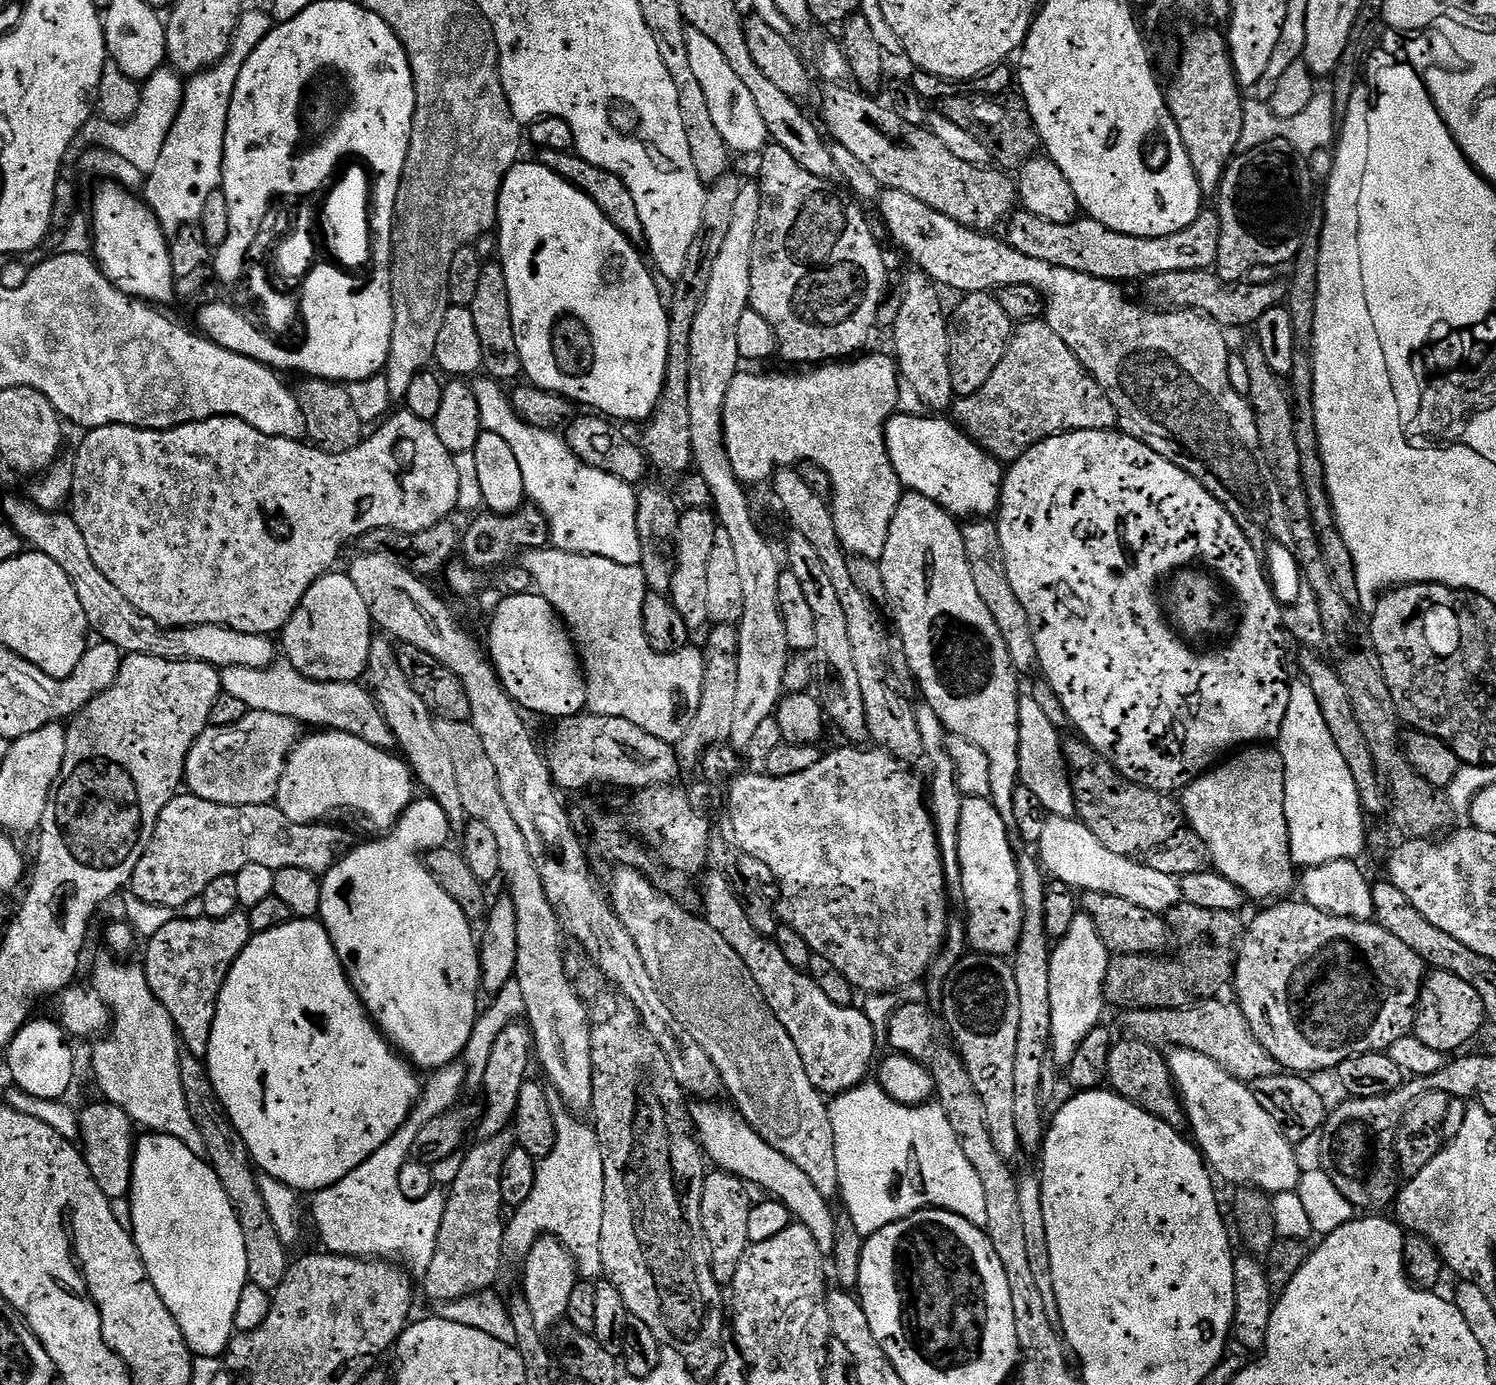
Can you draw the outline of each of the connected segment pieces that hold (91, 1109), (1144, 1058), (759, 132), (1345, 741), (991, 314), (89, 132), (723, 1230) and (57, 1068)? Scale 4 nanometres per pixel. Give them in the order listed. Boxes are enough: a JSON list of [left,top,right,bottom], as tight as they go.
[[78,1100,138,1202],[1107,1038,1185,1129],[686,30,769,154],[1300,650,1386,817],[950,292,1014,397],[82,66,185,174],[702,1170,754,1286],[6,1019,76,1100]]

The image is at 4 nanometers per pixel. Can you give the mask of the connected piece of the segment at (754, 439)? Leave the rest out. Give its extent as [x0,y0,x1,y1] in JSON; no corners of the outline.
[724,356,902,561]

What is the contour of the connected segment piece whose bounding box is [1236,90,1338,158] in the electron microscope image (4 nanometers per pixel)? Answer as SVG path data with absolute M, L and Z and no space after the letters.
M1317 90L1314 98L1310 98L1310 106L1302 110L1294 118L1280 120L1272 109L1263 100L1255 98L1245 99L1244 113L1242 114L1242 132L1236 146L1237 153L1254 150L1254 146L1262 146L1271 140L1282 139L1290 142L1294 150L1298 150L1305 156L1311 157L1311 152L1320 152L1323 148L1331 149L1338 136L1338 117L1334 110L1334 97L1331 91Z

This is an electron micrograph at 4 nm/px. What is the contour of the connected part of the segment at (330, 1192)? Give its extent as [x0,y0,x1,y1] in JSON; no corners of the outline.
[310,982,524,1278]

